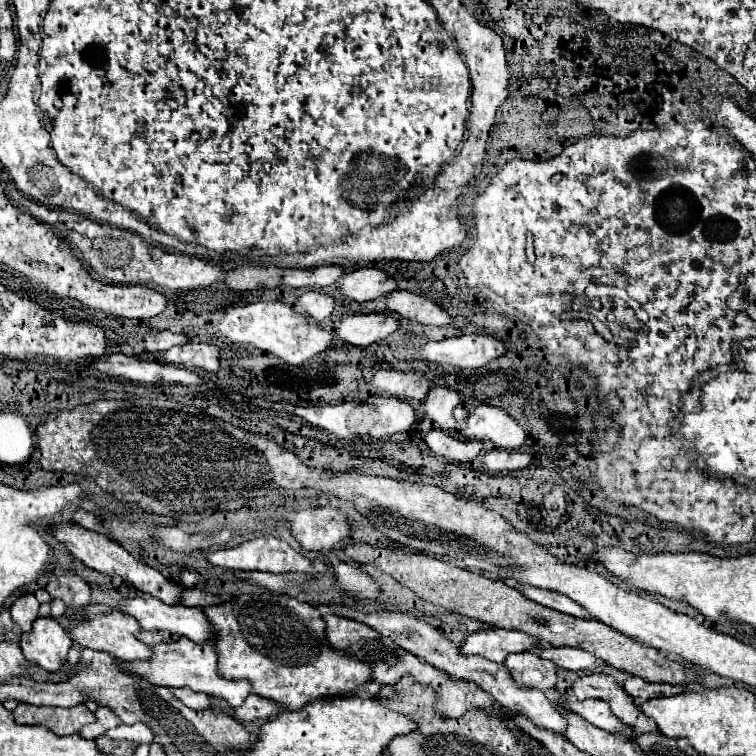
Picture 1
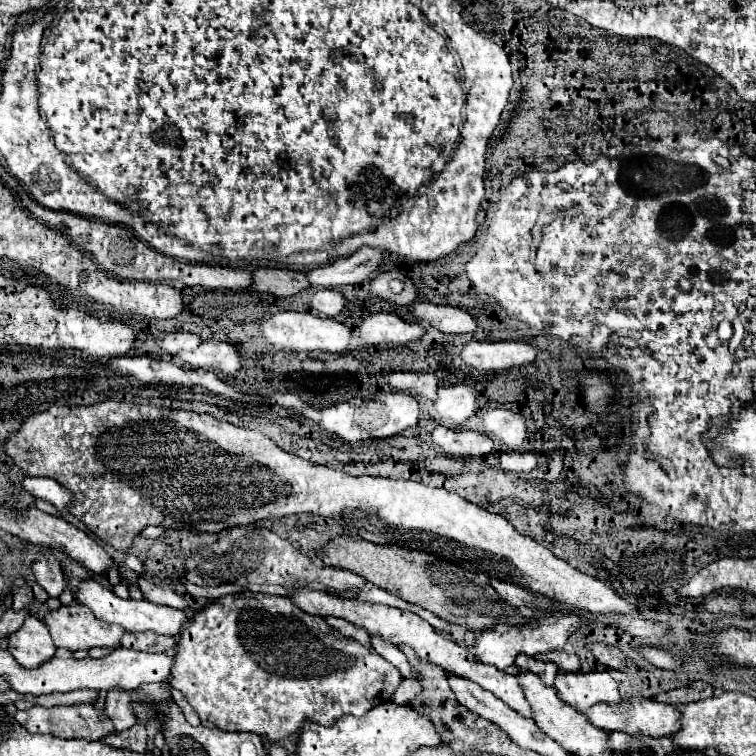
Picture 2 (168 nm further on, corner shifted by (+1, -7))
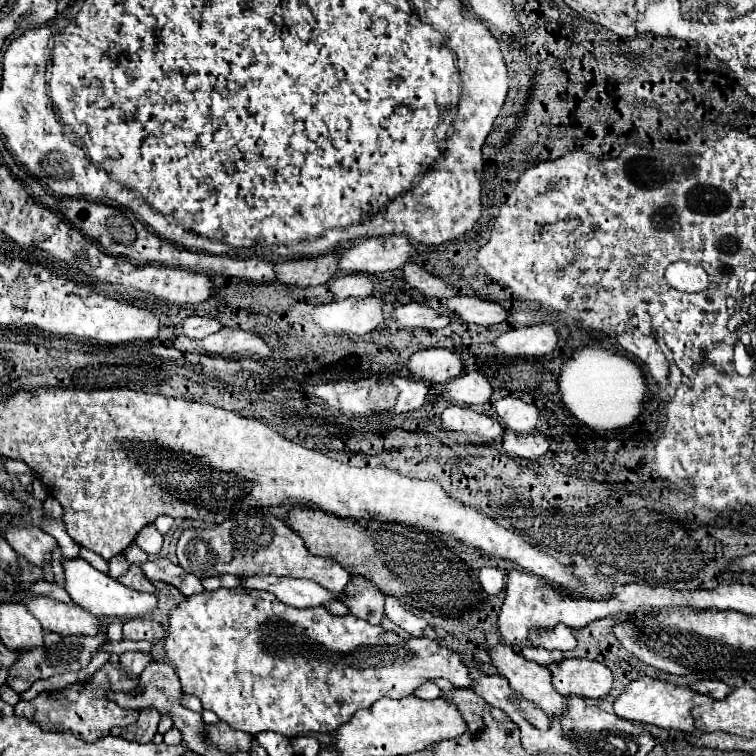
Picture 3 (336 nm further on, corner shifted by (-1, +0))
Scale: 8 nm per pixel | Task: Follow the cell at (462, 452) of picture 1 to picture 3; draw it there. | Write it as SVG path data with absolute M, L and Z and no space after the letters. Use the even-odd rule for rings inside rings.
M452 406L452 408L446 408L440 418L442 418L442 426L456 434L478 434L480 438L494 440L504 432L498 420L486 414L474 412L472 408Z

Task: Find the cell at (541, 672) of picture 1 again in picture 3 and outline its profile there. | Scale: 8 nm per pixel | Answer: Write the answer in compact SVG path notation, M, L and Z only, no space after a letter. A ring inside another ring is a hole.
M524 646L520 654L526 660L532 660L532 662L542 664L542 666L550 666L550 664L560 662L564 658L564 654L560 654L558 650L544 650L544 648L534 648L534 646Z

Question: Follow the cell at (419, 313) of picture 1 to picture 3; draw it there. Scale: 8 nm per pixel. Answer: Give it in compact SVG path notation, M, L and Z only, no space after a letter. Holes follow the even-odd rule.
M454 296L446 300L446 310L460 318L466 324L478 324L478 326L492 326L506 320L508 312L500 308L496 302L470 298L470 296Z

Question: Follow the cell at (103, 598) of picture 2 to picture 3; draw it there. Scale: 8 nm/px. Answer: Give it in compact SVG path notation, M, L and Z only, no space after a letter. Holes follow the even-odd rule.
M76 558L76 560L62 560L64 566L64 574L66 574L66 592L70 594L70 598L84 606L88 612L116 612L116 614L96 614L96 616L106 616L106 618L120 618L120 620L132 620L138 616L146 616L148 612L158 608L158 598L154 594L146 594L146 592L136 592L136 590L128 590L124 584L116 582L114 578L110 578L108 574L102 574L100 570L96 570L94 566L90 566L86 560Z

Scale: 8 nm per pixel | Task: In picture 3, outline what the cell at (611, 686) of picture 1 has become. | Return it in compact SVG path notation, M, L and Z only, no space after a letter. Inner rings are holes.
M570 658L548 668L552 672L554 688L564 696L582 698L604 698L614 686L614 676L608 666L586 660Z

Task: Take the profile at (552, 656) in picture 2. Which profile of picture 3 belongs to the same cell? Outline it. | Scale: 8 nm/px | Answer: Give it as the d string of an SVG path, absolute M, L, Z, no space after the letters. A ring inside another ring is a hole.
M556 626L550 632L536 634L536 638L532 638L532 646L546 648L546 650L570 652L576 648L576 638L574 638L572 630L568 630L568 626Z

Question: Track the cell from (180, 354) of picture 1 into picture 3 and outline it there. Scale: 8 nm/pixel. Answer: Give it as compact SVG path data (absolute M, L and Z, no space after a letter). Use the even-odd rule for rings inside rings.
M222 328L202 338L200 350L208 356L222 356L222 358L244 358L244 356L266 358L270 356L270 348L262 337L244 332L244 330L232 330L232 328Z

